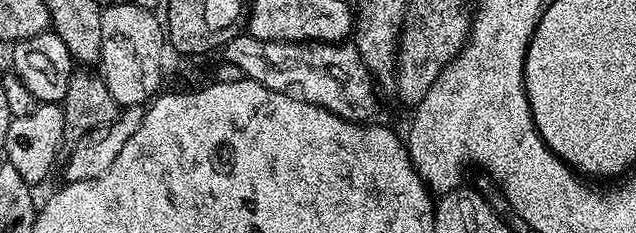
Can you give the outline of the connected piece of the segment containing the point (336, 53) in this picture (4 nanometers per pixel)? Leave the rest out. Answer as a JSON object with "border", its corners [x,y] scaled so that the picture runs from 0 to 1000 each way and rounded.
{"border":[[[390,146],[363,163],[351,210],[352,270],[376,283],[387,343],[407,352],[407,369],[420,369],[420,386],[432,386],[432,403],[451,403],[465,429],[513,464],[533,506],[557,524],[574,524],[593,464],[593,412],[586,399],[590,348],[574,292],[560,202],[549,180],[508,189],[502,172],[409,172]]]}

